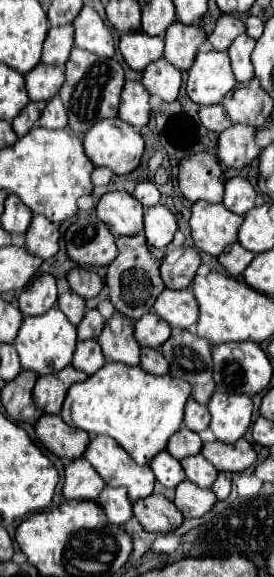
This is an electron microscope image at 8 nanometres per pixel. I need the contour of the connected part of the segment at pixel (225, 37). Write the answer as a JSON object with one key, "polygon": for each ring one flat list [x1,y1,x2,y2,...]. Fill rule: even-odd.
{"polygon":[[220,16,218,22,216,22,216,28,214,32,208,36,210,44,214,46,214,50,220,50,220,52,226,52,230,48,230,44,234,42,236,36,244,34,246,32,246,26,240,18,236,16]]}

